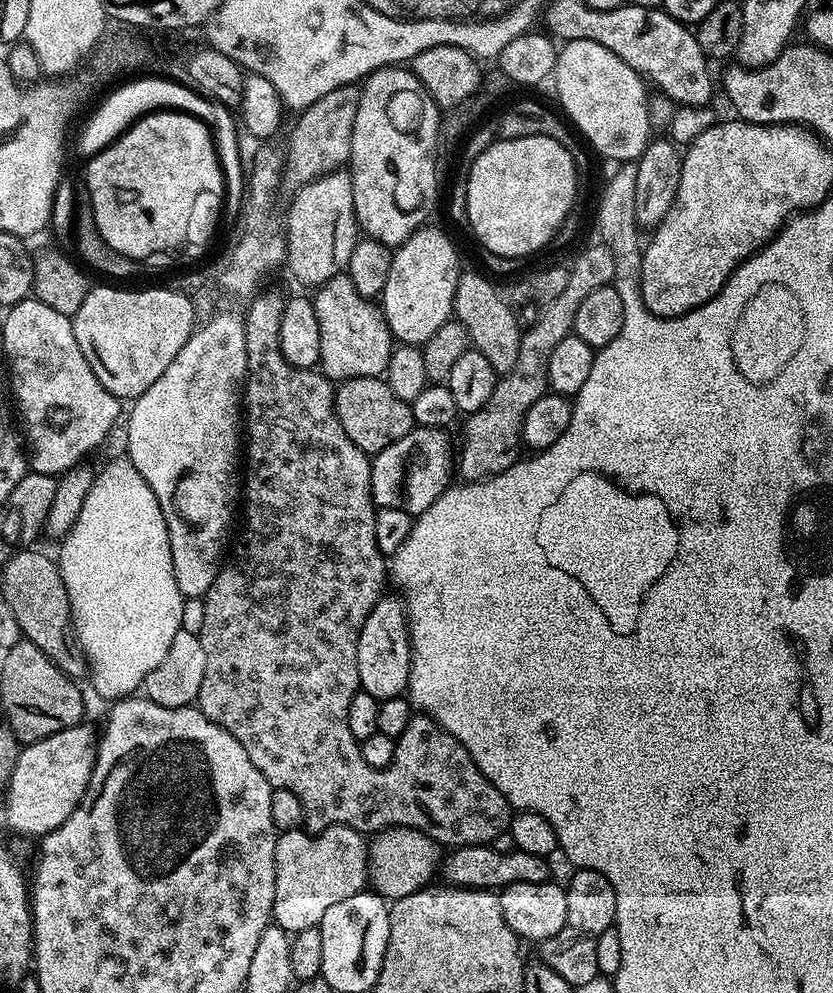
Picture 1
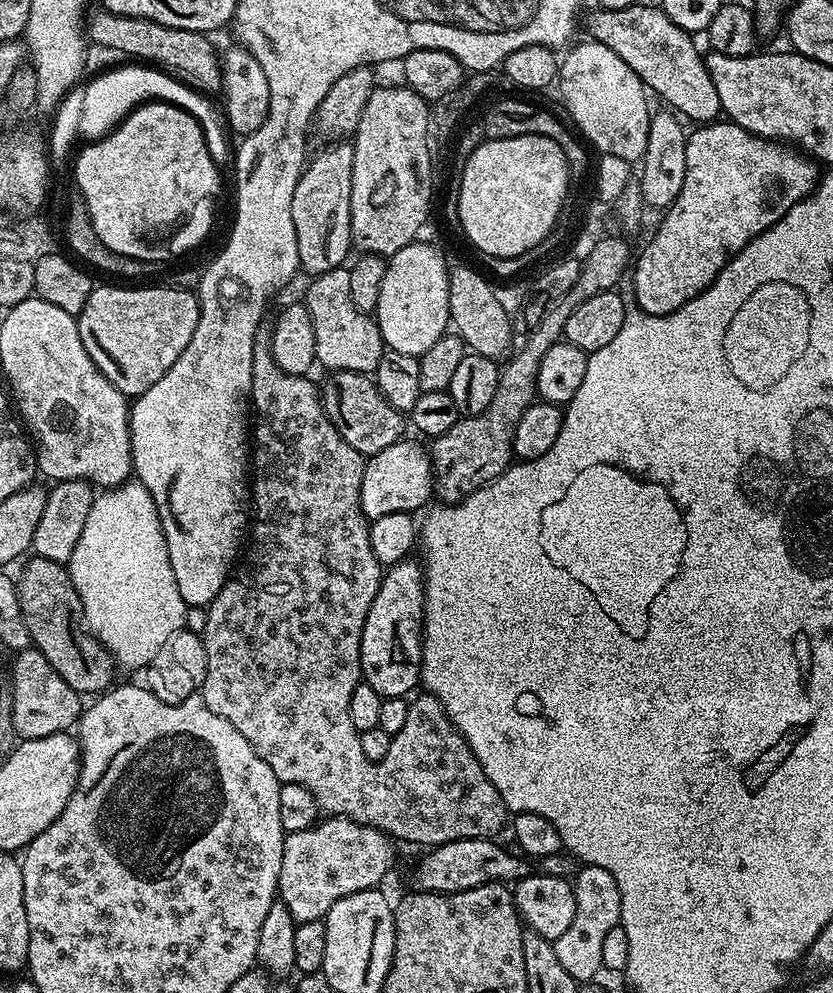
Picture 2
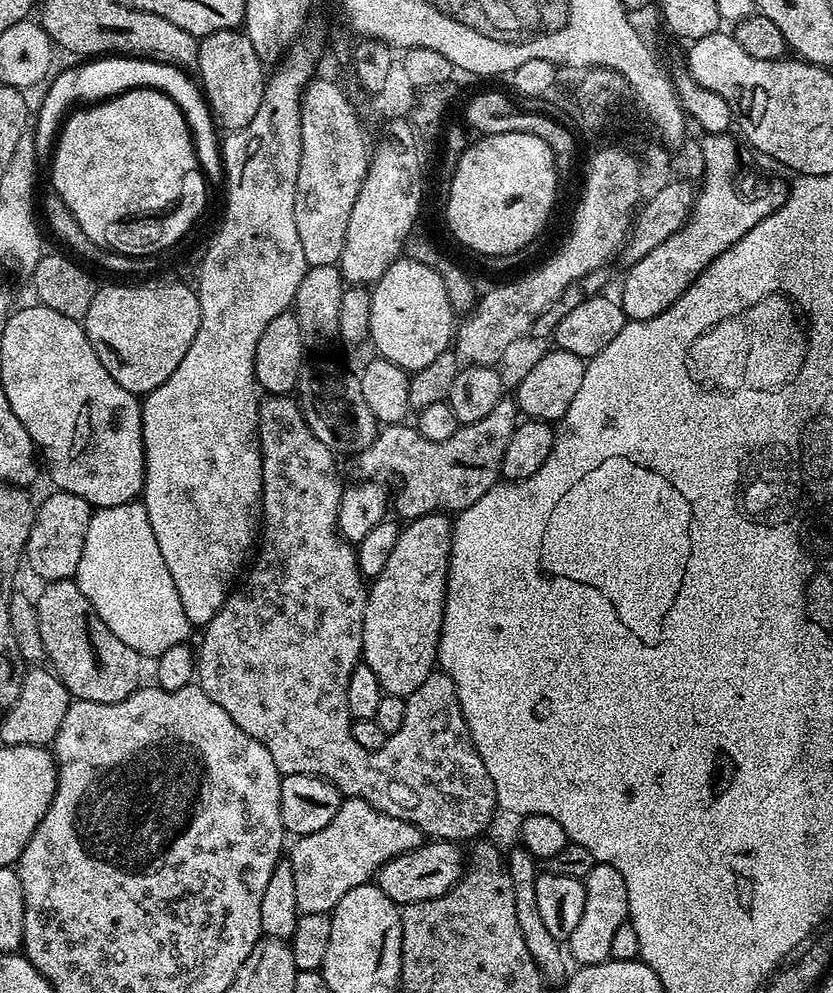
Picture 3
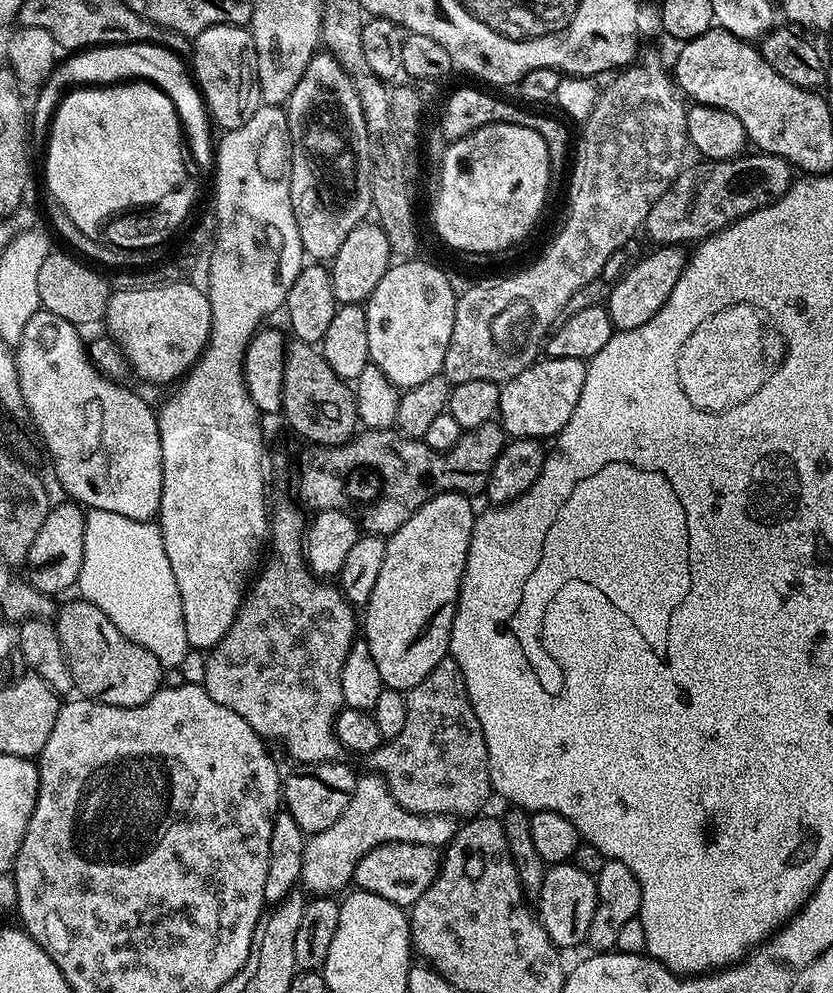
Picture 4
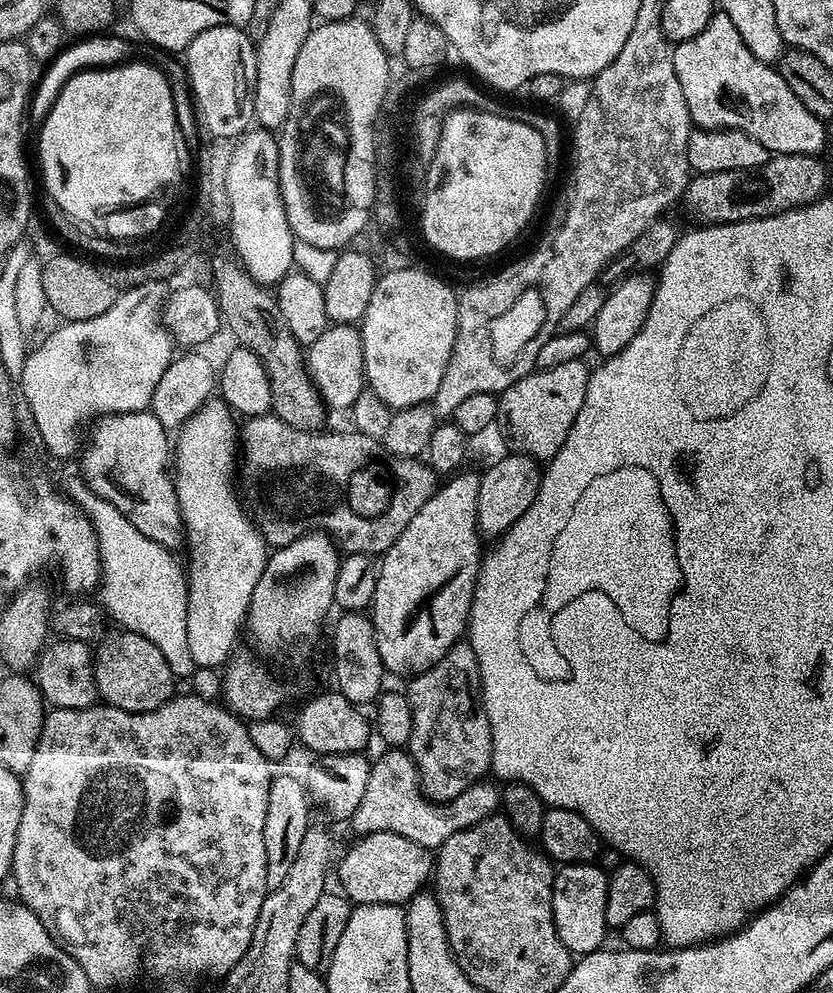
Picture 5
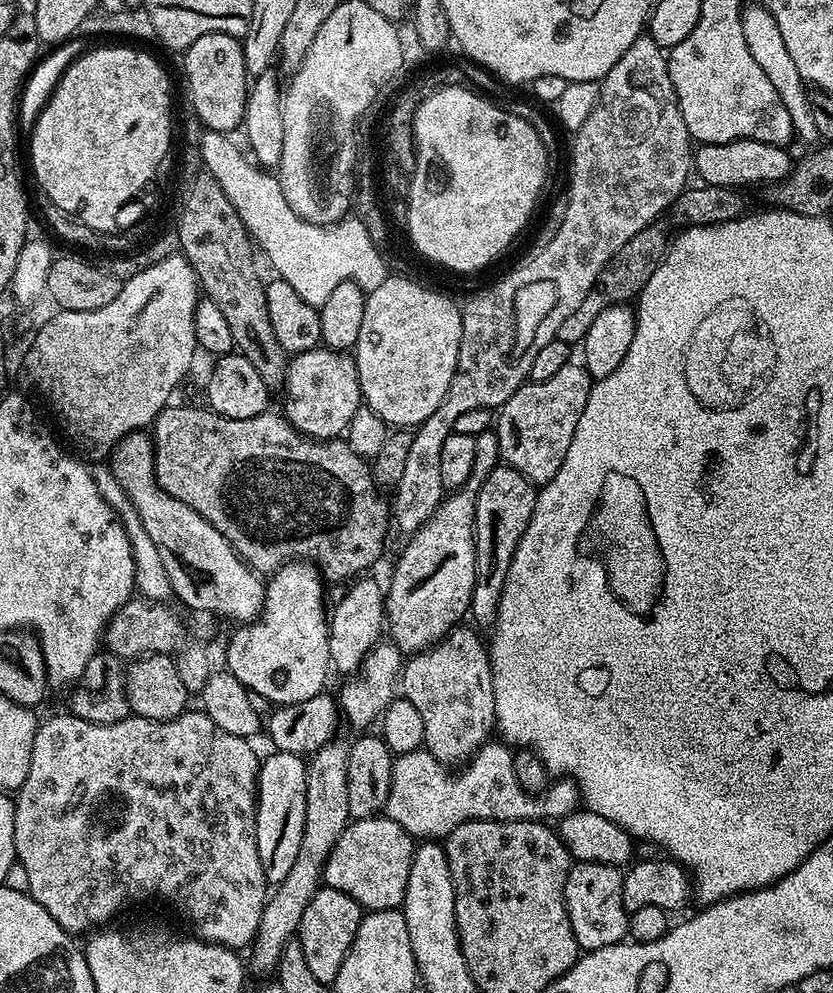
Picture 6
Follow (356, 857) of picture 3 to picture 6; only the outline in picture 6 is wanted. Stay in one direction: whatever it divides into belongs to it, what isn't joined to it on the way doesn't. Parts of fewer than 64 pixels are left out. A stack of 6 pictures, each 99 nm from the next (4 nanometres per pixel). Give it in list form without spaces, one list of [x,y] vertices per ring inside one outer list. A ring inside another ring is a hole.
[[[489,742],[481,746],[466,766],[453,770],[449,765],[443,764],[434,754],[424,748],[414,750],[410,754],[396,756],[392,761],[392,777],[388,801],[383,806],[383,811],[388,819],[398,822],[402,830],[406,830],[421,841],[443,841],[458,826],[471,820],[539,820],[541,822],[559,822],[562,817],[577,811],[582,800],[582,792],[575,780],[560,778],[549,783],[543,792],[528,792],[518,782],[518,774],[514,772],[512,757],[513,749],[503,742]]]

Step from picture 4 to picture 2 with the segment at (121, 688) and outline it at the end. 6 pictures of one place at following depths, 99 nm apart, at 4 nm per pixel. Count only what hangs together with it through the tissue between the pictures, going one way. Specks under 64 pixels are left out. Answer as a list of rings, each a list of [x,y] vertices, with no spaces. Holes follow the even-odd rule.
[[[38,555],[24,568],[16,584],[16,593],[20,603],[20,613],[28,627],[32,639],[31,647],[38,649],[66,678],[66,682],[75,692],[81,694],[103,694],[113,687],[112,668],[114,661],[108,649],[88,631],[84,622],[82,602],[72,585],[65,565],[50,562]],[[112,667],[112,668],[111,668]]]

